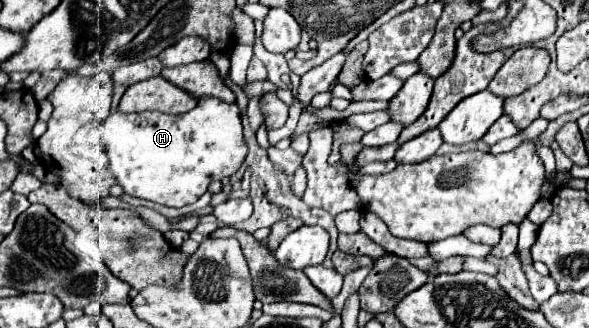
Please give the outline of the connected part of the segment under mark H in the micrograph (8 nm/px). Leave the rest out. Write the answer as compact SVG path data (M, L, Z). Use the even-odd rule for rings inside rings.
M201 97L195 109L181 115L167 115L159 111L111 113L99 125L99 137L107 149L109 169L127 195L177 209L195 203L207 191L211 181L221 181L223 177L237 173L249 151L243 139L243 125L237 103L223 103L221 99L213 97Z

